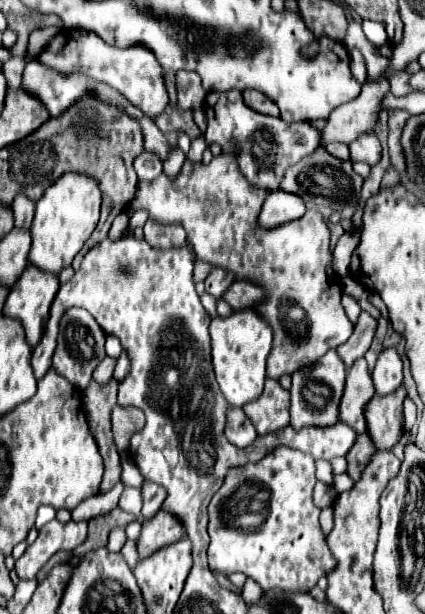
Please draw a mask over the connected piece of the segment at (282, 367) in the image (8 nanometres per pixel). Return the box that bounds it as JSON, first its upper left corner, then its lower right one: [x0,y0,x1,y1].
[132,156,352,378]

